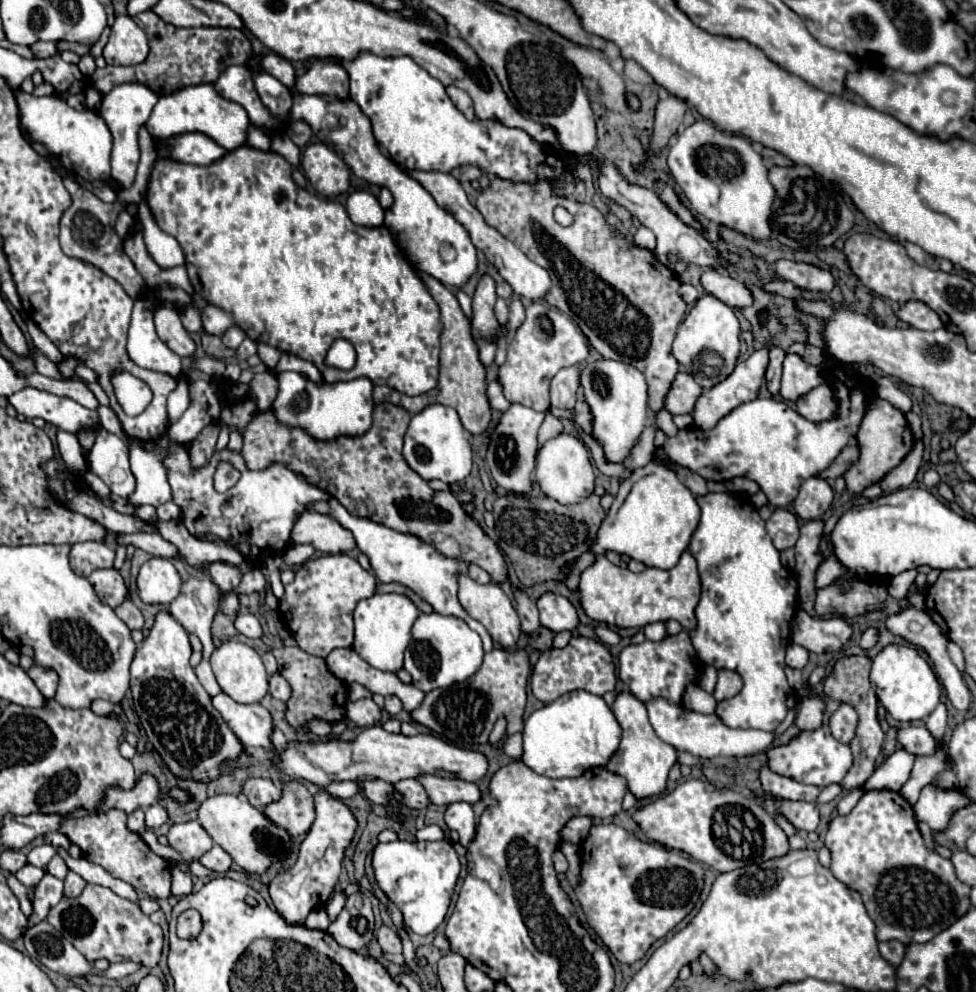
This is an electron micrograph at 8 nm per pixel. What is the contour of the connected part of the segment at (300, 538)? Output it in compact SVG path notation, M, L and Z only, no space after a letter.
M306 511L294 525L294 543L306 543L322 553L348 553L356 549L354 535L330 515Z

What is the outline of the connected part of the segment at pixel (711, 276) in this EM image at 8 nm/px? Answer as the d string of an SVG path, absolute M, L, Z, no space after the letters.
M706 269L700 277L700 283L708 295L714 295L716 299L720 299L722 303L726 303L730 307L744 309L744 307L752 305L752 295L744 285L740 285L732 277L722 275L714 269Z

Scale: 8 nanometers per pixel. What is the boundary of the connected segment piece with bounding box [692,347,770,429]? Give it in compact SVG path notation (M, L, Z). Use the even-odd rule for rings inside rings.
M762 347L762 349L754 351L744 363L738 363L736 369L722 383L714 385L712 389L704 389L702 395L698 397L696 405L694 405L694 411L692 411L694 425L698 429L712 429L734 407L738 407L742 403L748 403L748 401L754 401L758 397L758 391L760 391L760 385L762 385L762 379L764 379L764 371L768 367L768 357L770 357L770 349Z

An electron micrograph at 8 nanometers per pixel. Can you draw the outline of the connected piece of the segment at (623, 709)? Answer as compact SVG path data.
M620 693L612 705L612 713L616 715L616 719L622 727L622 741L620 741L618 751L608 761L606 769L616 775L622 775L626 779L628 791L636 799L646 799L646 797L664 793L666 783L668 783L668 773L670 773L672 765L676 763L676 749L670 747L668 743L662 743L662 739L658 739L658 735L654 733L654 729L648 723L644 703L638 701L634 695Z

